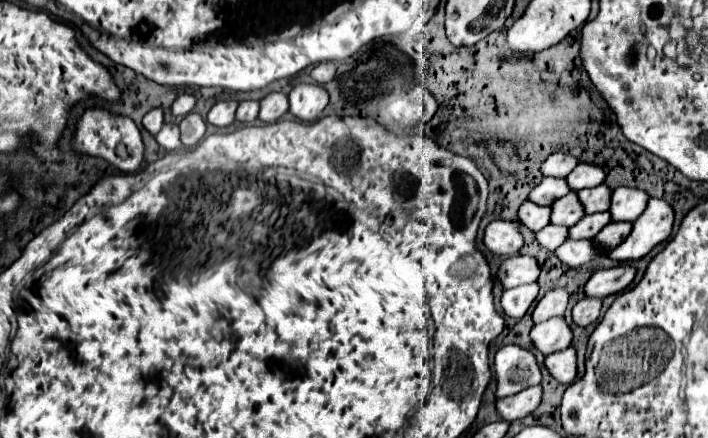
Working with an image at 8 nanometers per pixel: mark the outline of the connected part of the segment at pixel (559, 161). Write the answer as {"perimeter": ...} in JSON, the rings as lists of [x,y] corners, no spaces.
{"perimeter":[[[554,152],[554,154],[550,154],[550,156],[546,158],[546,162],[542,164],[542,174],[544,174],[544,176],[564,178],[564,176],[568,176],[568,174],[576,168],[578,162],[580,162],[580,160],[578,160],[576,156],[572,156],[572,154]]]}

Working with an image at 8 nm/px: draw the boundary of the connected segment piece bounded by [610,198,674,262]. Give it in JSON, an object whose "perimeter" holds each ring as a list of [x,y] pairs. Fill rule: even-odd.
{"perimeter":[[[650,198],[646,212],[634,222],[634,228],[620,246],[610,252],[614,262],[632,262],[646,256],[654,246],[664,242],[674,226],[674,210],[666,200]]]}

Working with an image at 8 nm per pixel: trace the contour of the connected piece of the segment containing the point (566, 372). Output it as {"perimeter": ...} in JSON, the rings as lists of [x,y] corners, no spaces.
{"perimeter":[[[570,344],[568,348],[548,354],[546,356],[546,368],[548,372],[562,384],[572,384],[576,374],[578,374],[578,364],[576,364],[576,348]]]}

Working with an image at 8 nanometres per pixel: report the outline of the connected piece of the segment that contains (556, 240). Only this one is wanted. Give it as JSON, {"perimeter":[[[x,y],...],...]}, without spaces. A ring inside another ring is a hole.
{"perimeter":[[[550,224],[548,228],[542,228],[540,232],[536,232],[536,240],[540,242],[540,246],[544,246],[550,252],[554,252],[560,244],[564,244],[566,238],[568,238],[568,228],[566,226]]]}

